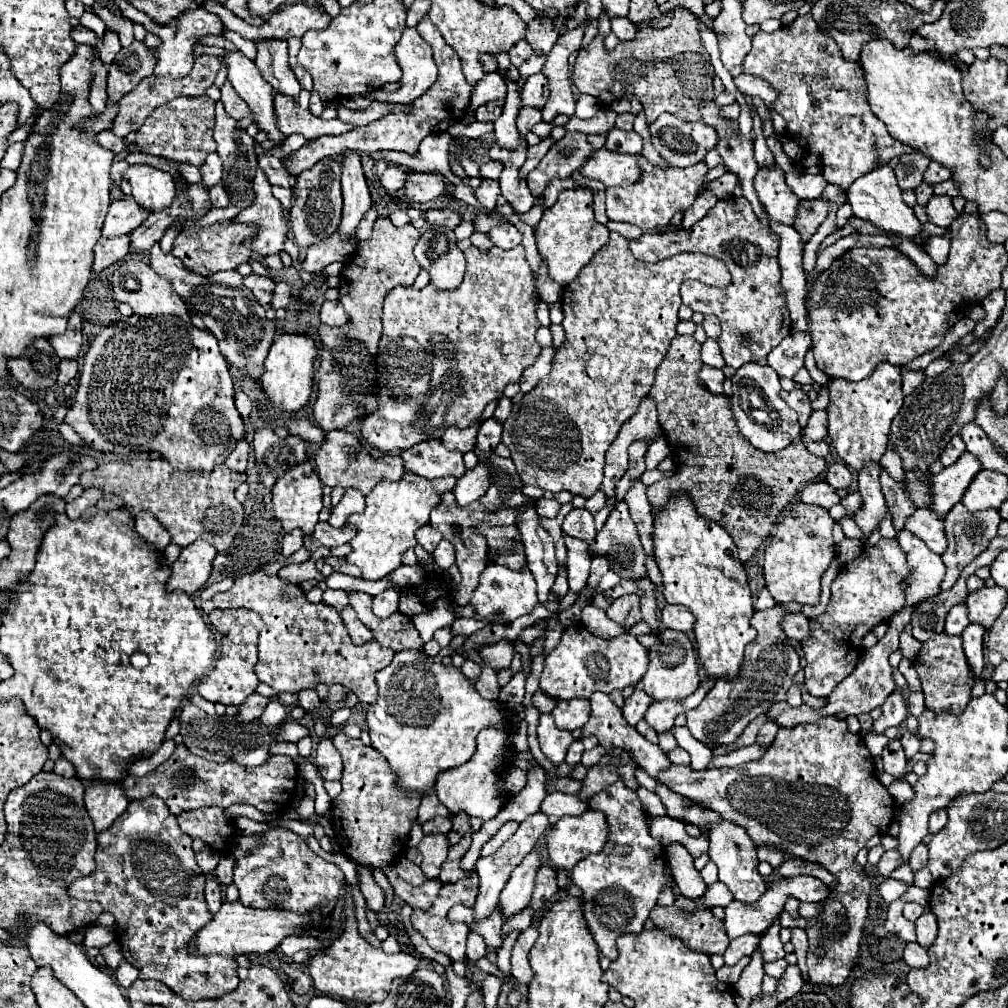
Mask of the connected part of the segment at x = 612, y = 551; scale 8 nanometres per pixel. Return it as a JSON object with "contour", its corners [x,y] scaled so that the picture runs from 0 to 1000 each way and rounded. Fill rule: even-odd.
{"contour":[[[617,498],[611,500],[607,510],[601,516],[601,522],[591,530],[591,536],[585,540],[585,546],[605,552],[607,565],[621,573],[641,571],[639,563],[639,544],[633,536],[631,522],[623,510],[623,502]]]}

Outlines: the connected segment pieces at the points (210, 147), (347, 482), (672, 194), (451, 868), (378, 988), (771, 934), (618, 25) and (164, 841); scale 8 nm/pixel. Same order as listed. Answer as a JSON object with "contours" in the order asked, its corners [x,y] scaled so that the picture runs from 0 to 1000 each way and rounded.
{"contours":[[[[206,95],[196,97],[175,97],[159,105],[135,131],[135,141],[141,151],[161,155],[173,161],[185,161],[198,165],[208,151],[214,151],[212,129],[212,99]]],[[[343,427],[325,429],[321,440],[313,446],[312,458],[313,458],[319,482],[327,482],[327,484],[339,482],[341,486],[343,484],[355,484],[361,492],[375,478],[379,478],[379,476],[399,476],[401,468],[403,468],[403,464],[399,462],[399,454],[397,452],[387,452],[385,450],[385,452],[379,452],[379,454],[369,454],[361,446],[357,435],[351,433],[349,429],[343,429]]],[[[631,153],[631,157],[635,163],[635,179],[621,187],[601,187],[601,212],[605,218],[625,220],[637,226],[637,230],[657,230],[671,210],[681,210],[687,204],[696,188],[702,165],[700,161],[692,161],[683,167],[655,167],[645,163],[637,153]]],[[[442,853],[442,857],[438,857],[438,863],[437,863],[437,869],[435,869],[435,873],[438,875],[438,877],[446,877],[446,875],[454,875],[454,873],[458,873],[458,871],[464,871],[464,869],[468,869],[472,863],[468,861],[468,863],[458,863],[456,861],[456,853],[450,853],[450,855],[444,855]]],[[[343,877],[341,907],[343,907],[341,927],[335,929],[321,944],[310,948],[310,952],[306,954],[306,964],[312,972],[312,978],[319,986],[353,994],[353,996],[361,996],[361,998],[371,996],[371,994],[381,994],[387,984],[389,972],[397,968],[407,968],[415,960],[415,952],[401,944],[383,946],[379,940],[369,938],[355,927],[355,913],[353,913],[353,903],[351,903],[351,881],[347,877]]],[[[770,913],[770,915],[760,923],[760,927],[758,927],[756,933],[754,933],[754,944],[756,944],[756,952],[758,952],[758,956],[768,954],[768,952],[780,948],[772,925],[774,925],[774,917],[772,917],[772,913]]],[[[607,18],[605,22],[607,22],[607,32],[609,32],[615,40],[623,42],[623,40],[627,40],[627,38],[631,36],[631,26],[629,26],[623,18]]],[[[145,792],[127,798],[127,804],[111,817],[109,823],[97,827],[95,843],[95,863],[87,869],[75,871],[65,887],[75,893],[93,893],[101,897],[105,905],[115,911],[113,927],[123,950],[139,962],[139,970],[151,970],[163,974],[175,986],[183,990],[214,990],[226,982],[232,982],[238,974],[234,960],[236,956],[228,948],[196,948],[188,946],[185,937],[202,917],[210,913],[210,907],[202,895],[202,867],[194,859],[190,845],[190,831],[185,829],[175,810],[167,806],[165,798],[159,792]]]]}

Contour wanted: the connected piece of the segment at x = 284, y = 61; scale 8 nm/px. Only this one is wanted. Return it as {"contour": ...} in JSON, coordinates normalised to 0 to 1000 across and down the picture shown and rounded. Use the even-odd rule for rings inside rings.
{"contour":[[[262,40],[256,42],[254,46],[256,46],[256,56],[252,62],[260,77],[264,77],[264,81],[272,87],[272,91],[296,99],[298,83],[286,62],[284,40]]]}

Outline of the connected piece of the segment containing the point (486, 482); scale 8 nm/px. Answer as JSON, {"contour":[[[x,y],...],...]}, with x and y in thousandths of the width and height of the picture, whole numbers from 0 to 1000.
{"contour":[[[474,456],[474,460],[462,466],[450,482],[454,502],[464,502],[466,498],[476,496],[478,490],[482,490],[482,482],[486,482],[486,460],[482,456]]]}

